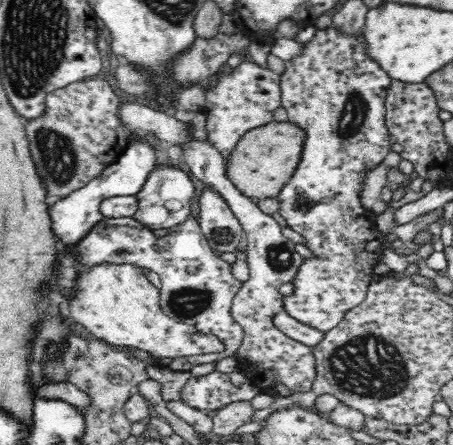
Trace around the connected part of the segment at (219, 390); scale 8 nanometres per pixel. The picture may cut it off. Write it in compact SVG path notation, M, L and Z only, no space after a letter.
M213 371L201 376L191 376L183 387L182 396L186 405L213 413L237 400L252 400L262 392L250 377L241 385L234 385L226 372Z

